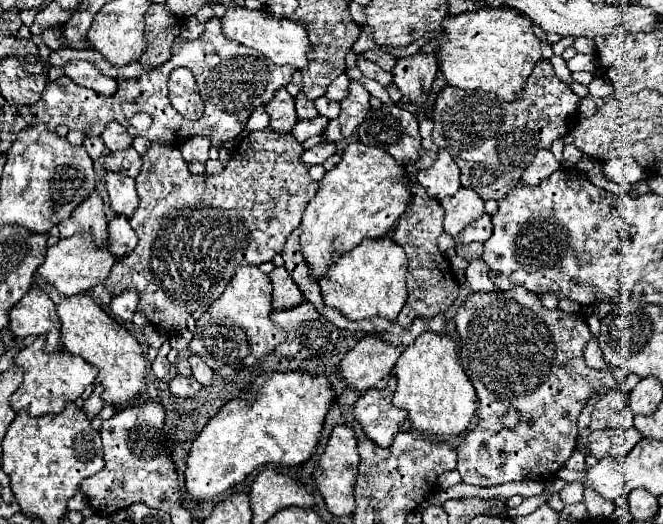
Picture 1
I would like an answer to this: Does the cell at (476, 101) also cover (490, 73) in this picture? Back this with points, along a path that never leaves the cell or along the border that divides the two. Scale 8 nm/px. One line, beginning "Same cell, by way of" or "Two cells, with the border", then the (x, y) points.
Two cells, with the border (449, 85), (455, 86), (456, 88), (463, 88), (464, 90), (479, 90), (494, 93), (507, 101), (514, 101), (515, 99), (522, 98)

